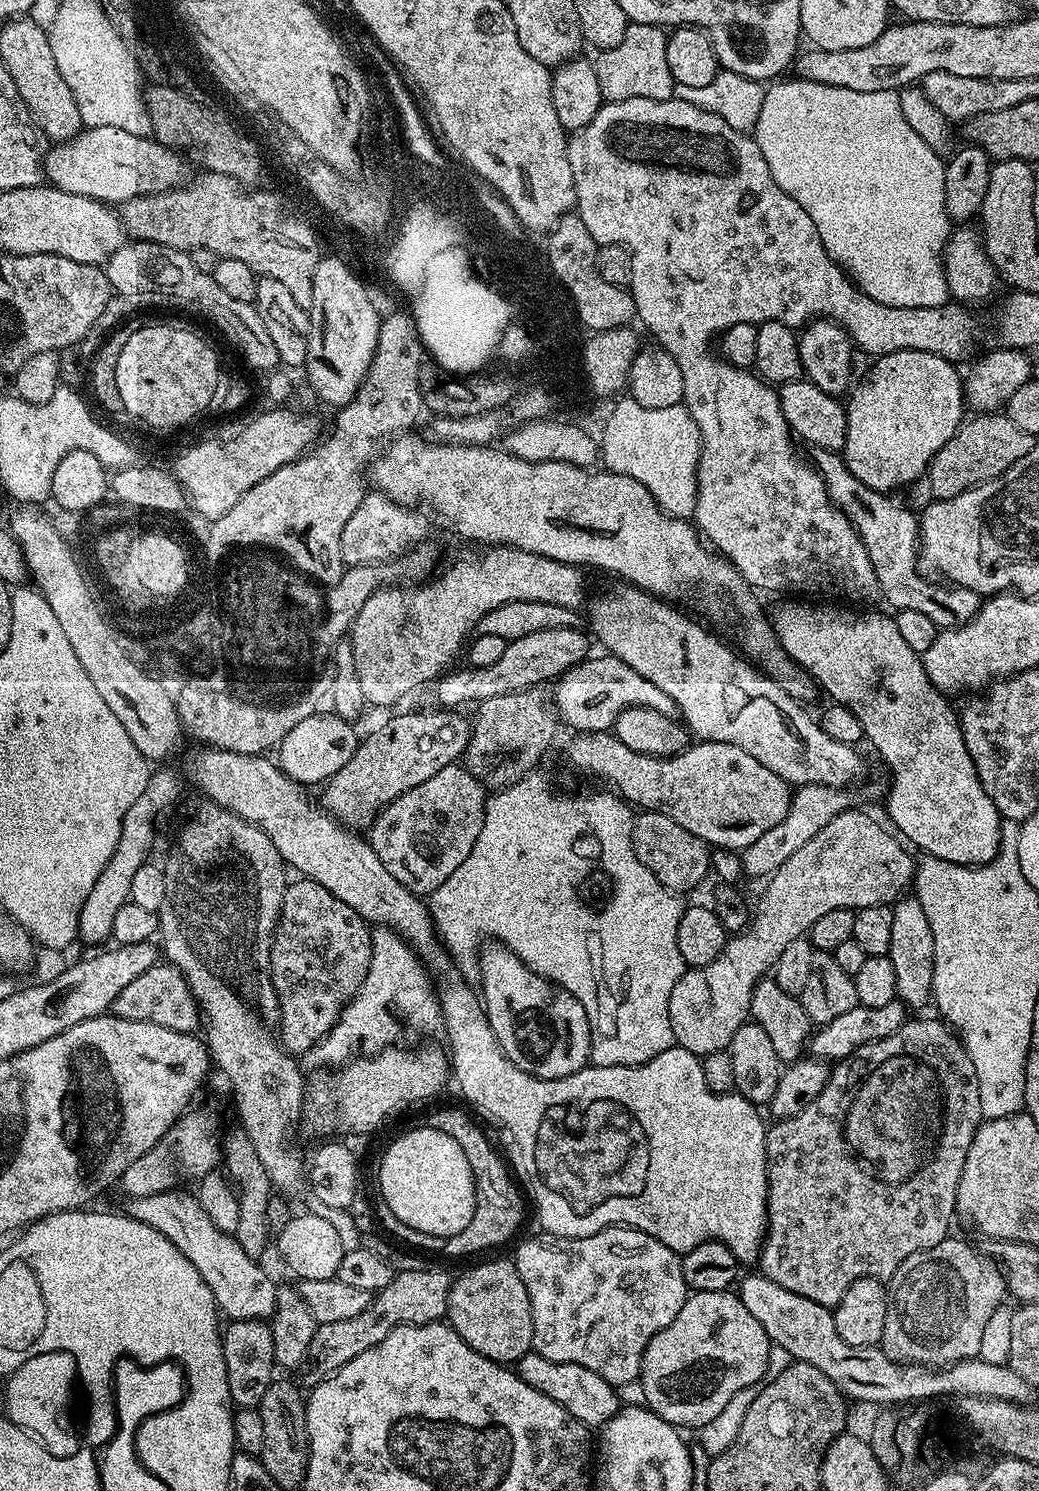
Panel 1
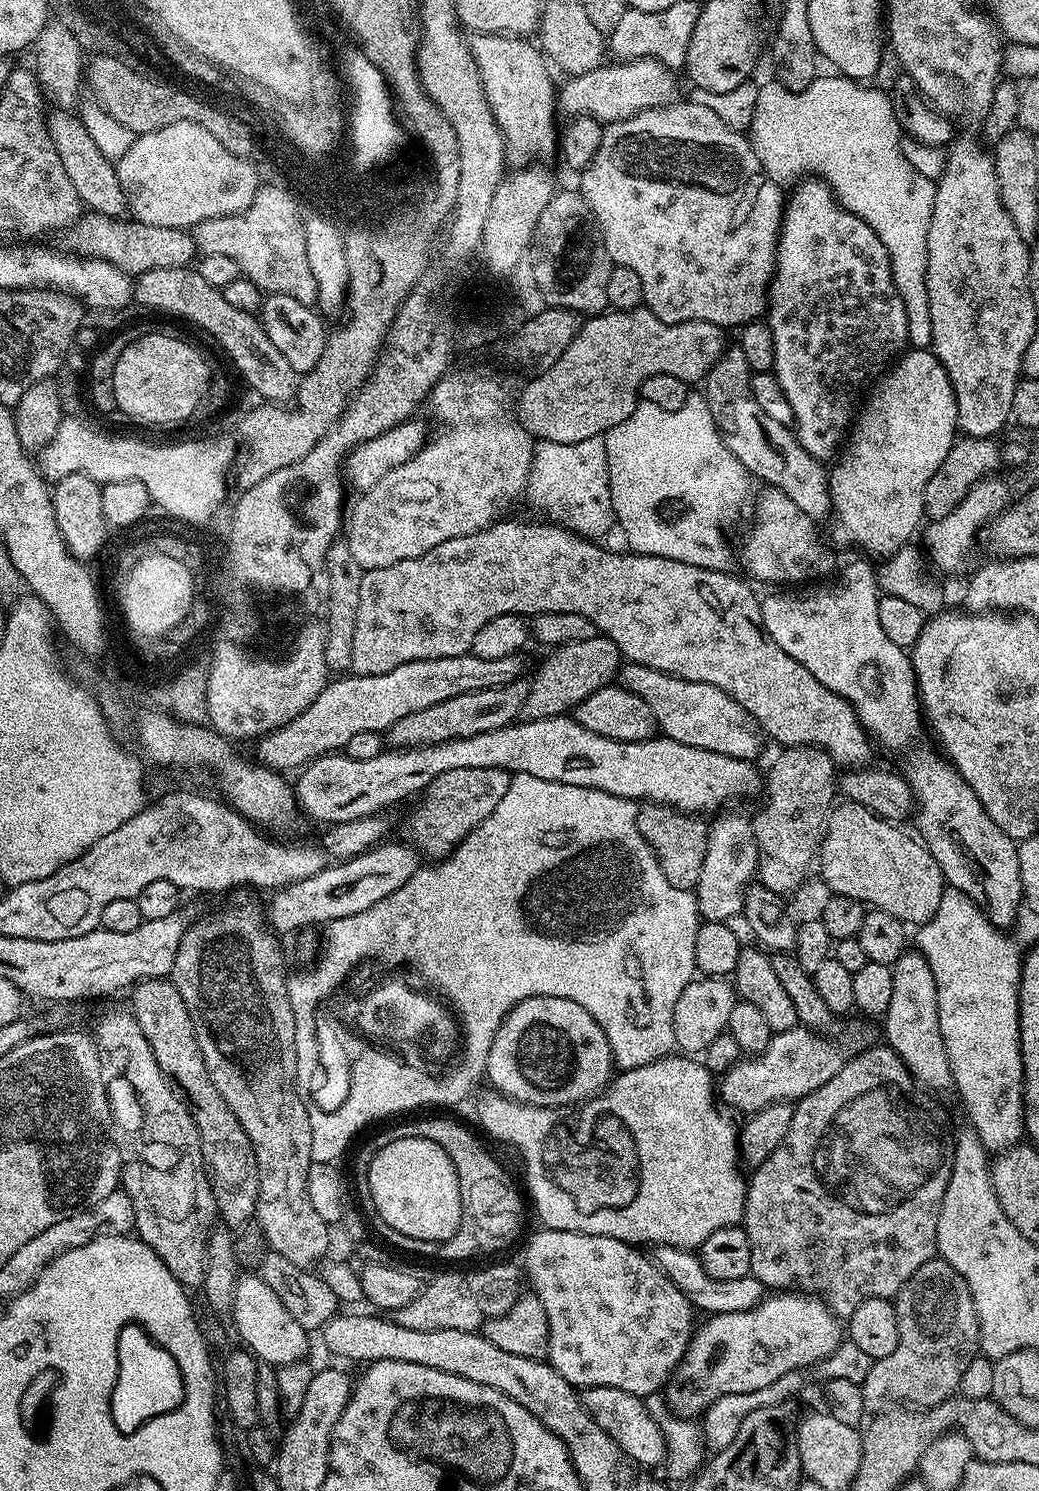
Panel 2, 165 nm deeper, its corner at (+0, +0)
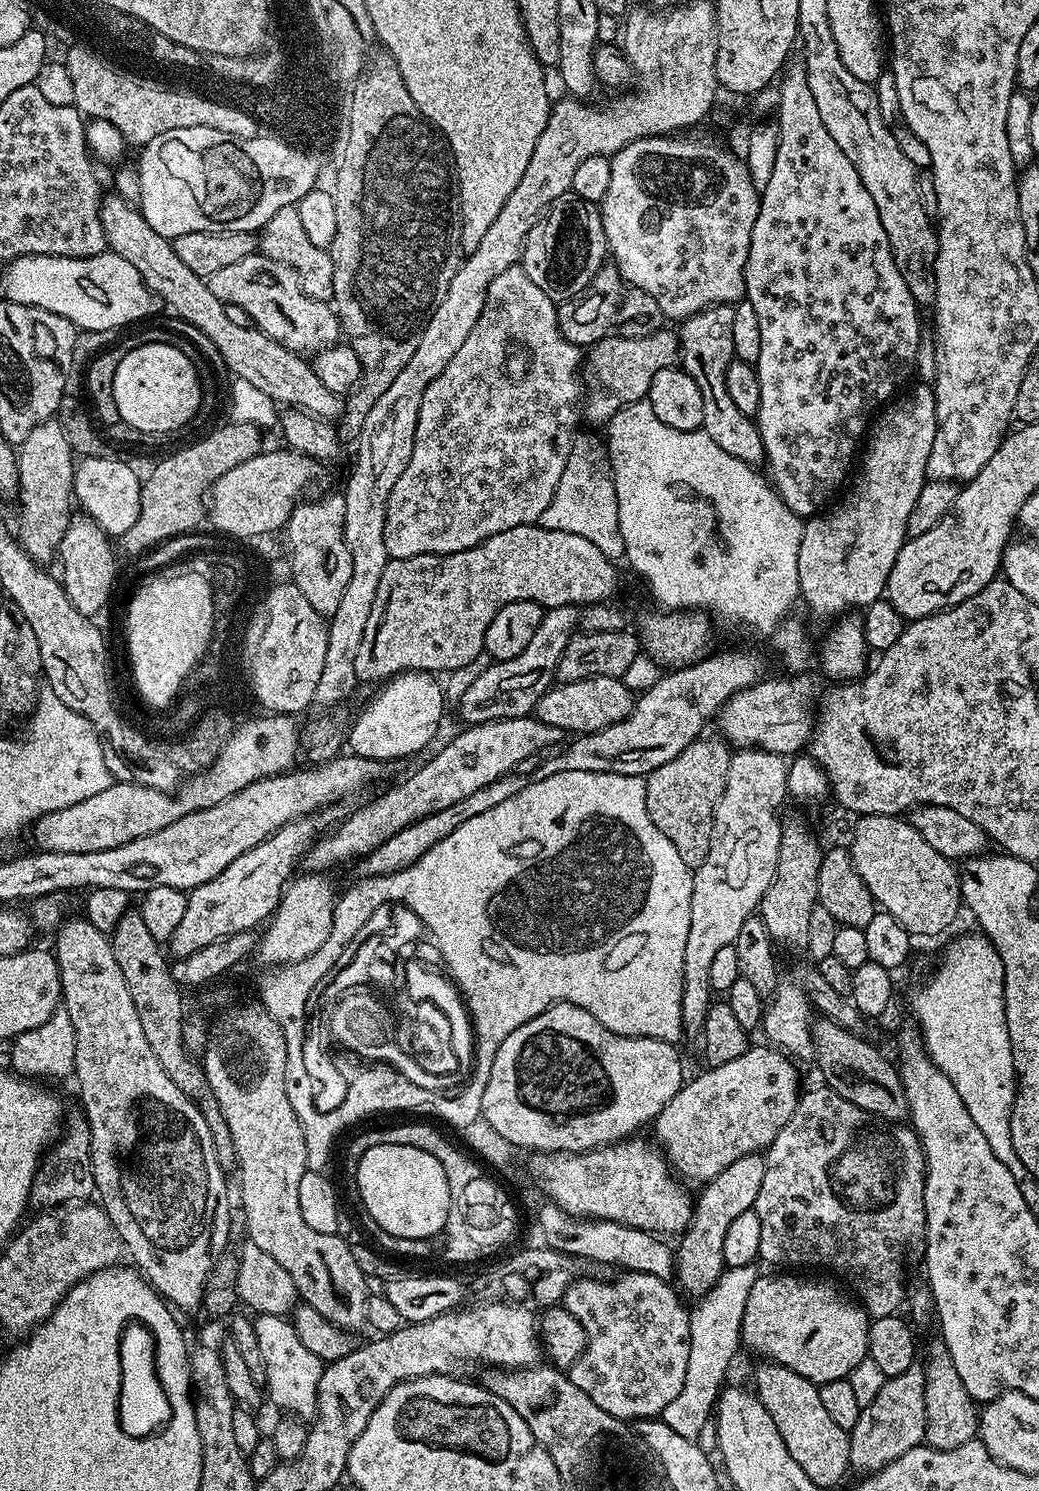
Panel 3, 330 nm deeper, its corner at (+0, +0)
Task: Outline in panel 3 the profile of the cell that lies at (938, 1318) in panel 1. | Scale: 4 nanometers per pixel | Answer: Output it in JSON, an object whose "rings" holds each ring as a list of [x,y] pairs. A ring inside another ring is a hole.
{"rings":[[[920,1374],[890,1376],[870,1406],[860,1409],[857,1425],[850,1432],[849,1465],[860,1474],[875,1474],[893,1464],[906,1450],[924,1443],[926,1410],[924,1409],[924,1377]]]}

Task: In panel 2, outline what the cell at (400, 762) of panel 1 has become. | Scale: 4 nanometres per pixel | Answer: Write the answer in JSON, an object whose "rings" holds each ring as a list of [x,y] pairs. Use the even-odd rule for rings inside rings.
{"rings":[[[517,678],[508,685],[494,689],[474,690],[473,693],[460,694],[458,697],[446,698],[438,705],[418,710],[418,714],[406,714],[406,718],[398,718],[394,726],[386,733],[393,749],[421,748],[438,742],[446,742],[454,738],[470,738],[474,734],[486,734],[499,728],[507,728],[521,715],[529,681]]]}

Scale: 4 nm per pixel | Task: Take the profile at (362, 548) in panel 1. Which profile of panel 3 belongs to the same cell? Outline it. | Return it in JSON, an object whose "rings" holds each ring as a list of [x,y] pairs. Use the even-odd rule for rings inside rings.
{"rings":[[[517,266],[510,270],[502,270],[502,274],[498,274],[498,278],[494,278],[494,282],[488,287],[488,297],[484,303],[484,309],[474,326],[474,330],[470,330],[470,338],[466,338],[466,342],[462,342],[462,347],[459,348],[458,354],[454,354],[454,358],[450,358],[446,370],[442,370],[442,374],[438,374],[438,378],[434,378],[434,382],[430,382],[430,386],[426,386],[426,394],[422,394],[422,406],[418,410],[418,426],[416,427],[416,437],[414,438],[414,450],[410,454],[410,462],[406,466],[406,470],[402,470],[402,478],[398,478],[398,482],[394,482],[394,490],[390,490],[390,498],[386,506],[386,530],[384,531],[384,537],[386,538],[386,550],[391,559],[414,558],[422,554],[445,556],[447,552],[457,552],[458,550],[473,548],[494,534],[502,534],[502,530],[514,530],[514,526],[526,526],[527,524],[537,523],[542,510],[546,510],[546,506],[550,506],[550,502],[554,498],[554,490],[558,486],[558,478],[562,478],[562,470],[566,466],[566,458],[572,449],[572,441],[578,432],[578,429],[576,429],[576,416],[578,420],[578,405],[582,400],[582,352],[577,345],[571,344],[560,333],[556,310],[557,305],[549,296],[542,294],[542,290],[538,290],[538,286],[534,286],[534,282],[530,282],[530,278],[525,274],[523,267]]]}

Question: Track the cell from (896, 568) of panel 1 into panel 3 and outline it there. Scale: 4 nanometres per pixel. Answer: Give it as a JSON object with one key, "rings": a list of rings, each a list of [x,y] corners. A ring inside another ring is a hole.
{"rings":[[[714,304],[711,308],[703,308],[698,314],[687,316],[679,325],[678,335],[680,337],[680,351],[682,353],[682,367],[685,372],[698,382],[698,390],[702,390],[702,418],[704,426],[702,431],[710,434],[726,454],[734,454],[742,462],[753,466],[760,466],[765,463],[764,443],[760,438],[760,431],[756,429],[756,421],[751,416],[744,416],[738,406],[730,399],[726,391],[726,370],[728,364],[734,358],[734,334],[732,333],[732,319],[734,318],[734,307],[730,304]]]}

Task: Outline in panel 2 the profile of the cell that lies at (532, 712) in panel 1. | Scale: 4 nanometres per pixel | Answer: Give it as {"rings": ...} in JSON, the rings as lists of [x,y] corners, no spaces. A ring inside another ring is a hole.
{"rings":[[[597,634],[594,638],[586,638],[586,642],[570,642],[557,648],[551,649],[547,653],[549,656],[540,664],[540,673],[536,677],[531,677],[526,694],[526,702],[522,709],[523,715],[530,720],[541,720],[542,718],[554,718],[563,716],[569,710],[574,710],[592,692],[599,688],[607,688],[617,679],[622,667],[622,657],[618,646],[607,636]]]}

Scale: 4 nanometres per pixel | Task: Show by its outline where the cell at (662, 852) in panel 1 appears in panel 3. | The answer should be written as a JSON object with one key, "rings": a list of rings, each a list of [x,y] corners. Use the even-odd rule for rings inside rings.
{"rings":[[[697,738],[693,744],[686,746],[678,758],[670,758],[666,766],[658,766],[646,777],[646,810],[650,814],[650,822],[674,842],[674,850],[678,850],[678,855],[682,862],[690,869],[698,869],[702,862],[706,862],[706,854],[710,854],[710,834],[712,833],[712,819],[716,813],[718,802],[726,790],[726,774],[730,774],[730,758],[733,749],[727,740],[717,738],[717,740],[704,740]]]}

